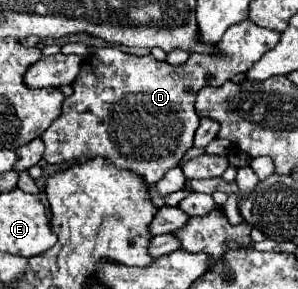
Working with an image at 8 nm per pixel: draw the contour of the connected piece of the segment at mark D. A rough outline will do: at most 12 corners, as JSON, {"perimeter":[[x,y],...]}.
{"perimeter":[[245,19],[181,67],[83,59],[41,135],[47,163],[103,157],[155,185],[193,147],[197,93],[279,43]]}

